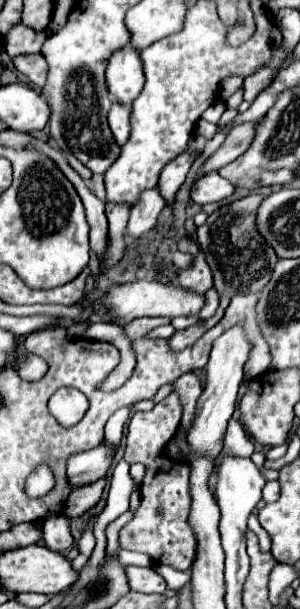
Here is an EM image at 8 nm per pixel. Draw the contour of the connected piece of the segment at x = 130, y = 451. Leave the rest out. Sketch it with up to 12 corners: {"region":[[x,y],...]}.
{"region":[[176,394],[132,416],[123,459],[146,464],[120,548],[188,570],[190,466],[164,454]]}

